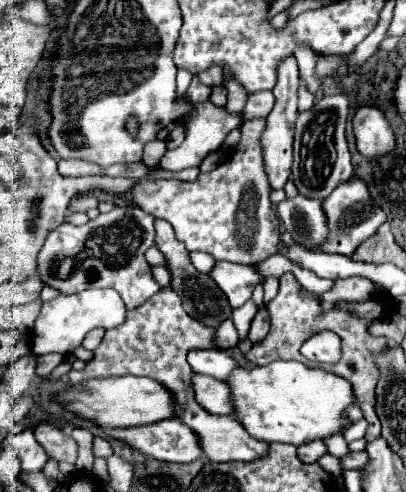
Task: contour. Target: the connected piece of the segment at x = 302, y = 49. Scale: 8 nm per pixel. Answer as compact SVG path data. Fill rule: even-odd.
M298 44L296 46L296 52L294 52L294 58L298 60L298 68L300 68L300 78L306 80L310 92L316 92L320 82L314 78L314 66L316 66L316 52L312 52L312 48L304 46L304 44Z

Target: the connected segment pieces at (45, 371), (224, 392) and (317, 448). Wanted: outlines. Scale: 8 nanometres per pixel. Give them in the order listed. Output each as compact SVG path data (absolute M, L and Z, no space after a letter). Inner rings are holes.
M46 354L46 356L36 356L36 374L40 378L48 378L52 370L62 362L60 354Z
M192 374L192 388L196 402L210 414L230 414L230 390L224 382L204 374Z
M316 440L312 444L304 444L298 448L298 456L304 462L316 462L322 454L326 454L326 446L322 440Z

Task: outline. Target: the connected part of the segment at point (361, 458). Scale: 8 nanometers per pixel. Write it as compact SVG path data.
M348 452L346 456L340 458L342 470L344 470L344 468L360 468L360 466L366 464L366 462L368 462L366 452Z

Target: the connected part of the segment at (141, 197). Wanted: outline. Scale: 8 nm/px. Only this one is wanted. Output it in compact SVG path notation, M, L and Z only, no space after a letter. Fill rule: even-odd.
M244 118L240 124L240 142L236 144L232 156L214 168L212 172L200 172L194 182L186 180L154 180L140 182L132 188L132 202L138 204L144 212L150 212L154 218L164 218L172 224L176 238L186 246L188 252L208 252L218 262L250 264L264 262L268 256L276 254L276 244L280 244L280 220L270 202L270 184L264 172L264 158L260 148L260 136L264 134L266 118Z

